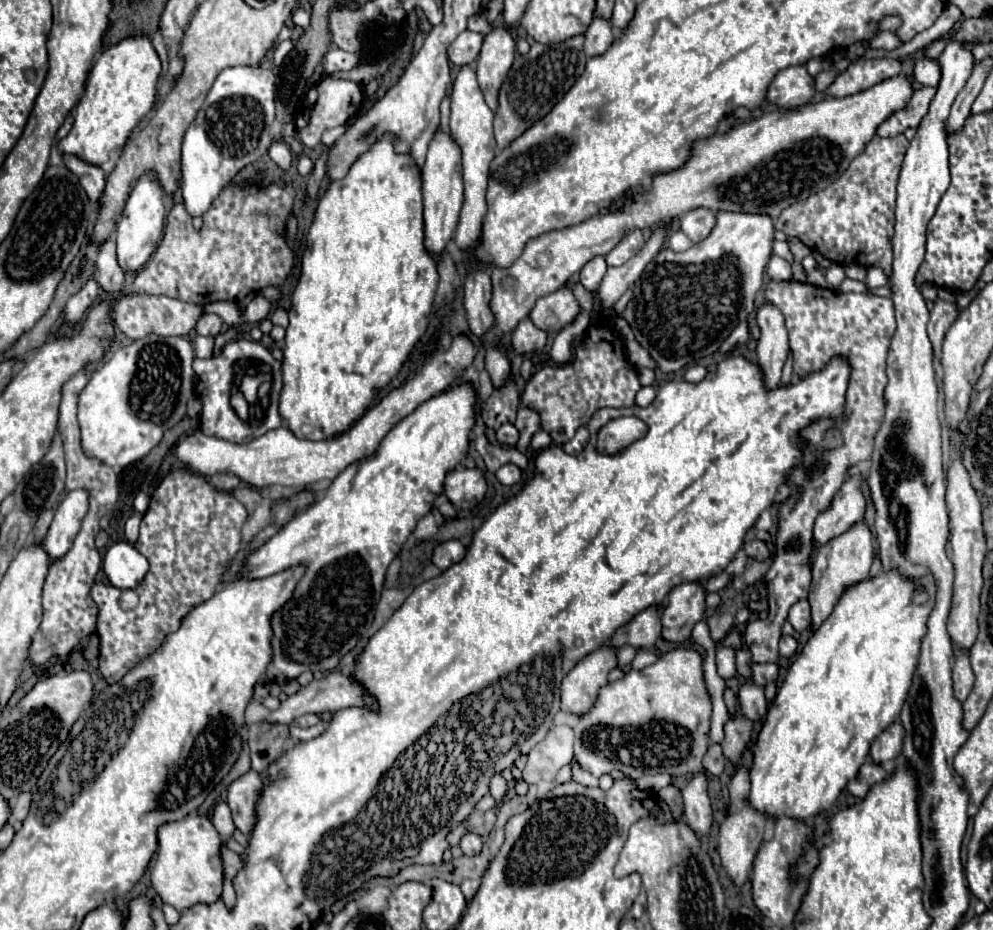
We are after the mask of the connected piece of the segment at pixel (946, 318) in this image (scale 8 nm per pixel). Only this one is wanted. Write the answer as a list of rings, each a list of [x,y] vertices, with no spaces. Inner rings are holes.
[[[940,298],[934,302],[934,308],[930,312],[930,322],[928,322],[928,336],[930,336],[932,348],[934,348],[934,362],[938,362],[938,354],[942,350],[944,336],[956,318],[958,318],[956,304],[950,304]]]

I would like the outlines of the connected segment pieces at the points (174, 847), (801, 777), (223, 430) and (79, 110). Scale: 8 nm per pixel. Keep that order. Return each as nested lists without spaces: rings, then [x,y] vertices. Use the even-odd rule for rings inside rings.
[[[188,814],[178,822],[168,822],[158,828],[158,854],[152,868],[152,888],[160,894],[162,902],[174,906],[178,912],[188,910],[194,904],[212,904],[222,894],[222,858],[220,858],[222,838],[208,816]]]
[[[896,570],[864,580],[842,594],[834,612],[814,630],[788,668],[782,688],[766,712],[750,768],[752,788],[748,800],[754,810],[774,820],[788,816],[804,822],[836,802],[848,780],[858,776],[874,738],[900,714],[918,664],[920,640],[926,634],[930,610],[932,602],[924,582],[902,578]]]
[[[234,340],[230,344],[226,344],[226,348],[222,350],[222,354],[218,356],[212,356],[212,358],[206,358],[206,360],[200,360],[196,358],[194,360],[194,372],[198,376],[198,382],[196,382],[196,394],[202,402],[202,414],[200,414],[200,430],[206,434],[206,436],[216,436],[216,438],[222,438],[222,440],[228,440],[228,442],[250,442],[252,438],[258,438],[262,434],[266,434],[268,430],[274,430],[282,424],[282,418],[278,414],[278,398],[280,398],[280,388],[282,388],[282,370],[280,370],[280,362],[276,362],[270,354],[270,350],[266,350],[260,342],[254,342],[254,340]],[[238,360],[258,360],[258,362],[264,362],[264,364],[270,364],[272,368],[272,376],[276,376],[272,380],[272,390],[270,390],[270,408],[266,410],[266,418],[262,422],[262,428],[252,428],[250,424],[242,422],[236,412],[232,410],[230,406],[230,382],[234,382],[234,364]]]
[[[126,38],[116,46],[104,48],[88,72],[84,94],[74,108],[74,126],[70,134],[58,142],[58,152],[74,154],[92,166],[102,166],[110,152],[122,148],[132,130],[152,110],[158,76],[160,60],[150,38]]]

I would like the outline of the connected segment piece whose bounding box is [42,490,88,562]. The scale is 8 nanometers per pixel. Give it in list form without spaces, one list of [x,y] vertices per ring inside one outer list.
[[[72,490],[60,502],[54,520],[42,540],[42,548],[48,554],[50,562],[56,562],[58,558],[66,556],[66,550],[70,550],[86,512],[88,512],[86,490]]]

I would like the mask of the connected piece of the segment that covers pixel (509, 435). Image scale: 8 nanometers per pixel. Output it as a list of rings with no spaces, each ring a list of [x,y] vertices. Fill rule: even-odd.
[[[502,424],[496,430],[496,440],[502,446],[514,446],[518,442],[518,430],[516,430],[516,426],[514,424]]]

